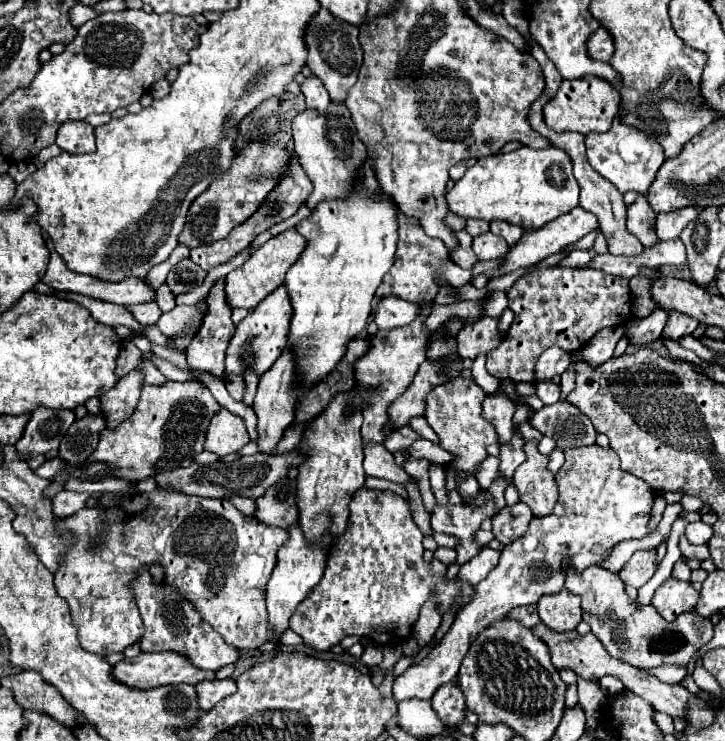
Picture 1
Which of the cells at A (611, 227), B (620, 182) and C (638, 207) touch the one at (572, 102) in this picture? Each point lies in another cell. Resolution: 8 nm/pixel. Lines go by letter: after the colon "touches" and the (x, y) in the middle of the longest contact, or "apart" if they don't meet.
A: touches (554, 129)
B: touches (605, 131)
C: apart

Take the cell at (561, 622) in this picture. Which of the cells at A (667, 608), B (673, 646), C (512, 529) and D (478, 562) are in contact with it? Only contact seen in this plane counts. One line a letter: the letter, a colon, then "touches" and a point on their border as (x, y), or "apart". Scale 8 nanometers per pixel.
A: apart
B: touches (579, 598)
C: apart
D: apart

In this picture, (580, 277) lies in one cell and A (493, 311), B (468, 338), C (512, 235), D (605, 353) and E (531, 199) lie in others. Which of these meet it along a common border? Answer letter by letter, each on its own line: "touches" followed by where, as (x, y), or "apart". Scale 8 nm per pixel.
A: touches (508, 299)
B: touches (497, 347)
C: apart
D: touches (599, 331)
E: apart

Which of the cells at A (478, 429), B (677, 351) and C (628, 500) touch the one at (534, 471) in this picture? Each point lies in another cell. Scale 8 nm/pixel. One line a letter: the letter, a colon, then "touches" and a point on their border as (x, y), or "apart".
A: apart
B: apart
C: touches (555, 501)

